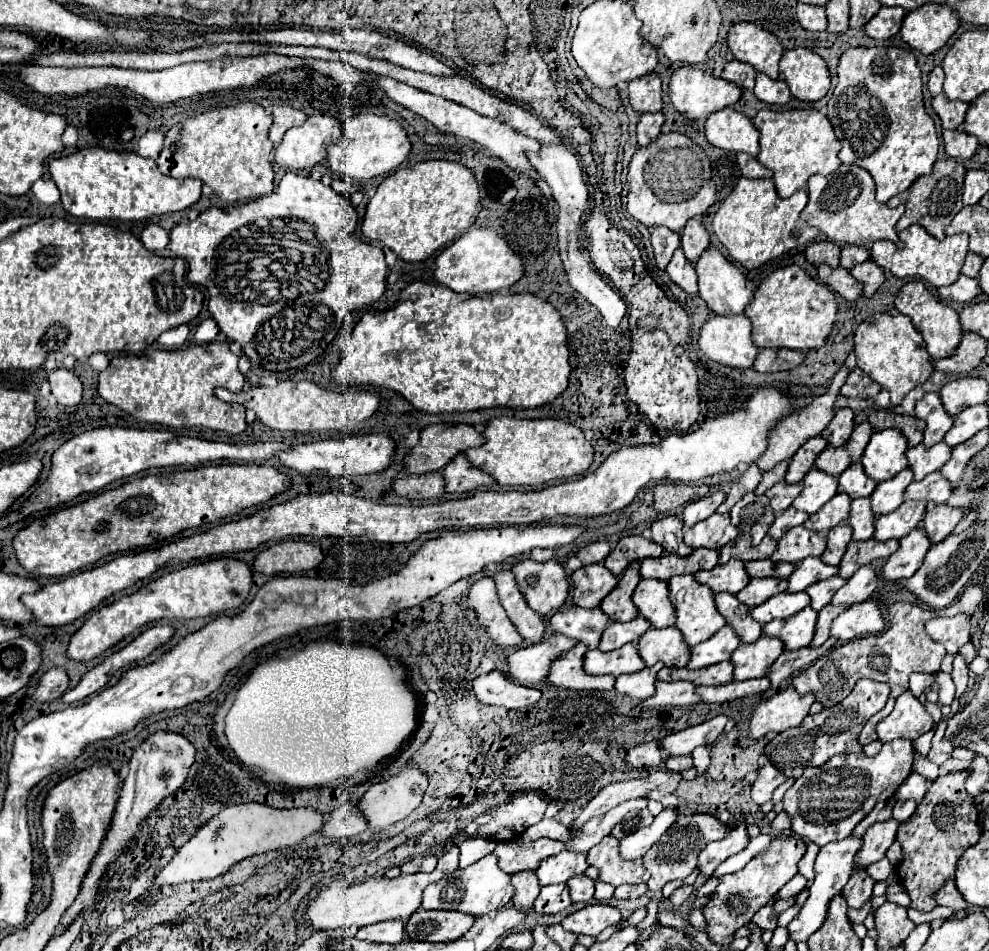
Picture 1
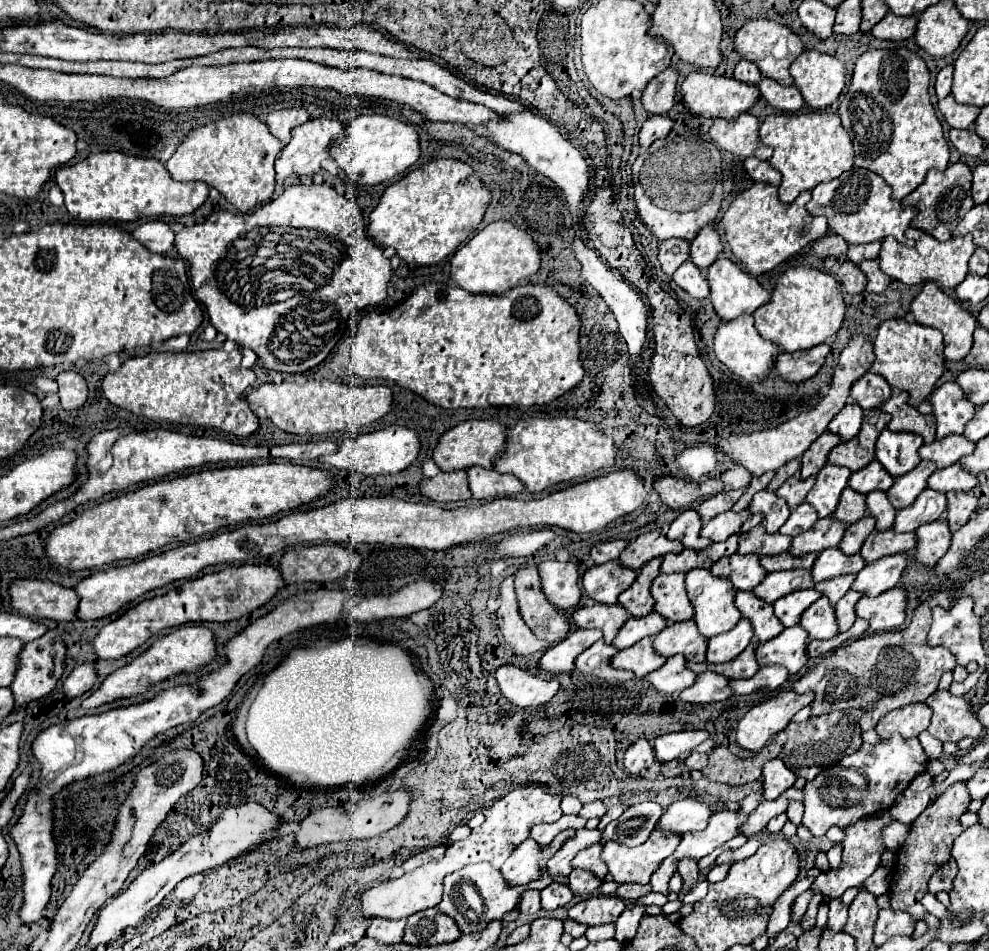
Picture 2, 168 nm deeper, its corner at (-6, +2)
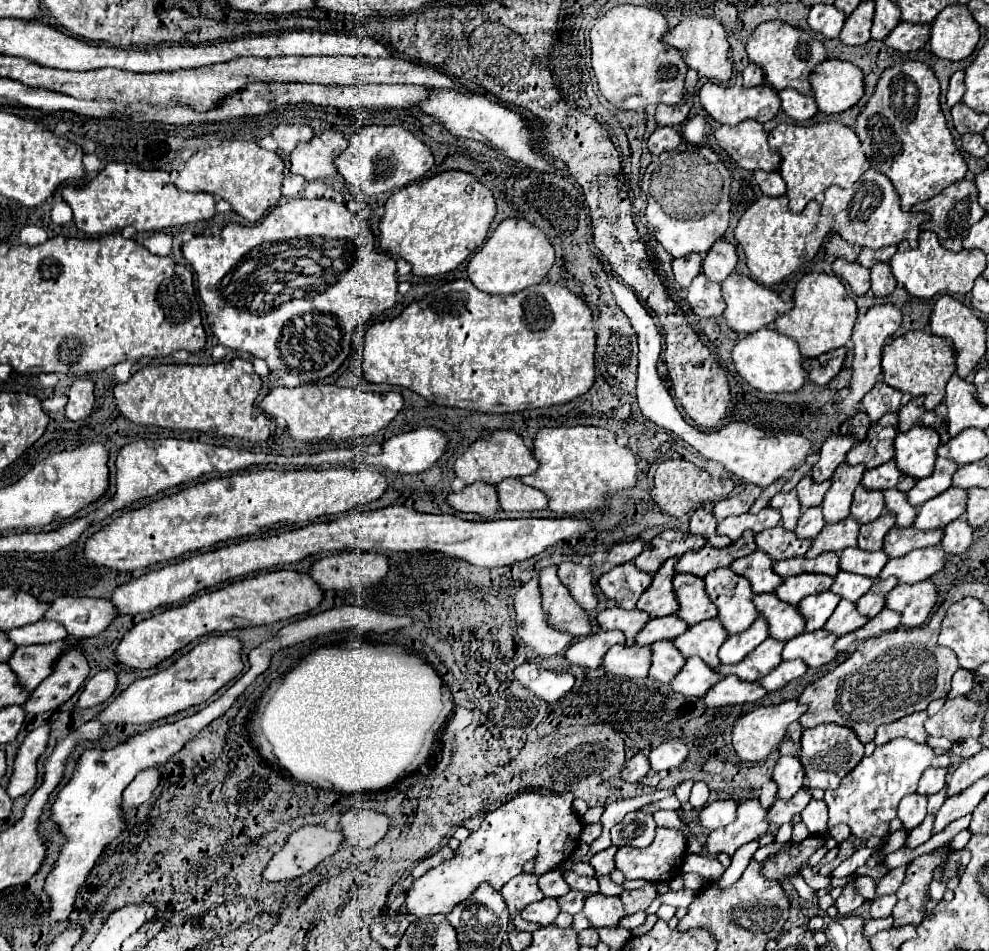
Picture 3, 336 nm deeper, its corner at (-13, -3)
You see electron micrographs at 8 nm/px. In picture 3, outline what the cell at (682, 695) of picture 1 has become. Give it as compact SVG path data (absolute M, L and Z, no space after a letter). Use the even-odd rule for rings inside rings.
M727 675L721 679L713 689L707 691L703 697L707 707L727 707L727 705L741 705L741 703L753 703L765 697L765 689L759 683L745 683L739 677Z

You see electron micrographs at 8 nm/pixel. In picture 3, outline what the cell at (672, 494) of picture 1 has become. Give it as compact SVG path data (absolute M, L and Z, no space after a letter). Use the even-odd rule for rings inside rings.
M663 461L657 467L657 473L655 473L655 487L651 491L651 497L661 507L661 511L665 511L665 513L669 513L673 517L683 517L689 511L697 509L705 501L711 501L715 497L719 501L719 499L727 497L733 489L735 489L735 483L731 479L719 479L717 481L707 471L699 469L693 463L687 463L687 461Z

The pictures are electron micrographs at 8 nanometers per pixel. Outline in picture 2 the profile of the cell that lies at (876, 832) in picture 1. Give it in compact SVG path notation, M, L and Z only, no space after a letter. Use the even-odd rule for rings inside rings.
M880 812L876 816L868 816L858 820L856 824L852 824L850 828L844 828L846 838L842 840L842 864L836 870L828 870L822 872L816 882L812 884L812 890L822 890L828 898L840 898L848 888L852 886L862 886L864 880L878 868L880 864L880 854L884 850L884 846L880 844L882 838L882 828L890 824L890 814L888 812Z

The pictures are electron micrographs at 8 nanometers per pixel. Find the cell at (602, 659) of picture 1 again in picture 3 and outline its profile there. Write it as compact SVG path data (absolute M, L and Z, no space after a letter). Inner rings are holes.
M655 641L651 645L651 667L649 677L669 683L685 663L685 657L673 647L671 641Z

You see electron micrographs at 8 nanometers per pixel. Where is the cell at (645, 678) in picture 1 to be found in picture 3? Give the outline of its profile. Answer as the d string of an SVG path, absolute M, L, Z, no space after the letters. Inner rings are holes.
M689 657L669 685L675 693L683 693L685 697L703 697L721 679L723 677L713 673L699 657Z

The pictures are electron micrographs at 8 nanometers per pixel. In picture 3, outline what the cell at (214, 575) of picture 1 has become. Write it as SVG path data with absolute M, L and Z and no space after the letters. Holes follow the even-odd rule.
M267 571L257 577L247 577L221 589L203 593L181 607L171 607L163 613L135 623L119 641L115 655L127 667L149 669L205 633L225 633L237 627L267 625L295 615L305 615L315 609L321 599L323 591L319 591L309 575L301 575L297 571Z

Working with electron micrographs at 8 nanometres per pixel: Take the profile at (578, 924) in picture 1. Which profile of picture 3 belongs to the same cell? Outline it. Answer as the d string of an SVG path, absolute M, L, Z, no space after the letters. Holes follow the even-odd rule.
M601 893L589 895L583 905L583 915L589 919L591 927L615 927L625 917L625 907L619 897L607 897Z

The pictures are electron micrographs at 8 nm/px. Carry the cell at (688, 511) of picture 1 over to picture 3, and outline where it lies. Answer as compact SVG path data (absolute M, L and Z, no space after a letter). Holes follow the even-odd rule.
M755 487L751 493L741 491L741 493L737 493L737 495L731 495L731 497L721 499L721 501L715 503L715 507L713 507L715 519L717 519L717 521L723 521L723 519L727 519L727 517L731 517L731 515L741 515L741 513L749 511L749 507L755 503L755 499L759 497L759 493L761 493L761 489Z

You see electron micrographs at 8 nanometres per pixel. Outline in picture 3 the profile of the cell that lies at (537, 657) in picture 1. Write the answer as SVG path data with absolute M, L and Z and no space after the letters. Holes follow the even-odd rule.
M595 631L591 635L585 635L583 639L577 639L565 653L565 659L571 665L589 667L595 669L601 665L601 657L611 645L625 643L625 635L621 631Z

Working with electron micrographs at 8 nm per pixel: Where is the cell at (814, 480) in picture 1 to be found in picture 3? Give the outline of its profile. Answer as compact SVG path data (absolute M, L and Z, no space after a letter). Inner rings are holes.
M843 463L831 477L831 487L821 503L823 517L827 523L837 523L849 517L849 505L853 501L853 491L861 483L865 467L851 467Z

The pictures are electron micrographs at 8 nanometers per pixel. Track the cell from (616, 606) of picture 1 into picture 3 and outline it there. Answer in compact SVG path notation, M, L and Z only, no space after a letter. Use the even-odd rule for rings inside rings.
M677 559L665 561L653 577L649 589L645 589L643 597L637 601L637 609L649 613L651 617L665 617L677 613L677 601L673 597L671 579L675 575Z

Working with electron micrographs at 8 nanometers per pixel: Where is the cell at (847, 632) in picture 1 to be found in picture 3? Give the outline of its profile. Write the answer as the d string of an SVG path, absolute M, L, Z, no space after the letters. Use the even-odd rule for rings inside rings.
M919 581L913 585L897 585L885 597L885 609L901 615L901 627L913 629L921 625L931 613L937 601L937 589L933 581Z

